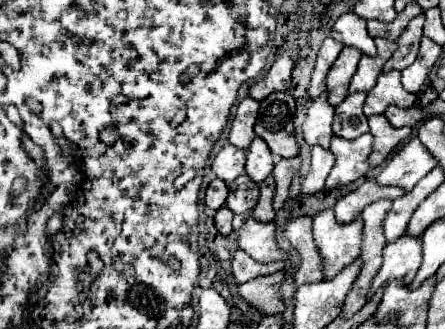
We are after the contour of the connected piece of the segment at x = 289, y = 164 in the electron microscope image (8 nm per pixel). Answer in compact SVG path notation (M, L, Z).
M282 159L274 167L274 179L276 179L276 193L274 193L274 209L280 211L284 207L284 201L288 199L288 191L292 185L292 179L300 171L300 159Z

